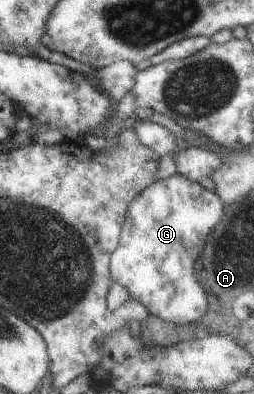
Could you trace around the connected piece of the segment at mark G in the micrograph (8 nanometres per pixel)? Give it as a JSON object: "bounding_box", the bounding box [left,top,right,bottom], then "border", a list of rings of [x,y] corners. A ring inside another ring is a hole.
{"bounding_box":[109,174,223,324],"border":[[[179,174],[154,180],[126,205],[116,248],[109,256],[110,280],[122,285],[130,300],[140,303],[148,314],[164,322],[184,324],[197,321],[206,309],[206,295],[194,278],[193,266],[210,231],[220,222],[223,207],[213,191],[208,191],[198,182],[189,181]]]}

